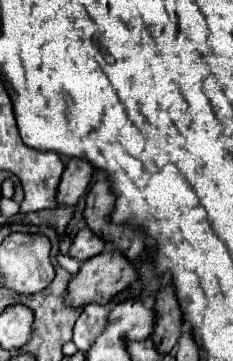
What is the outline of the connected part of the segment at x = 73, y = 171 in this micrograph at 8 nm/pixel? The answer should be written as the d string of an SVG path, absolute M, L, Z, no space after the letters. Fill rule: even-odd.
M71 158L57 186L57 204L75 206L79 198L87 192L91 176L93 176L93 166L87 160Z

